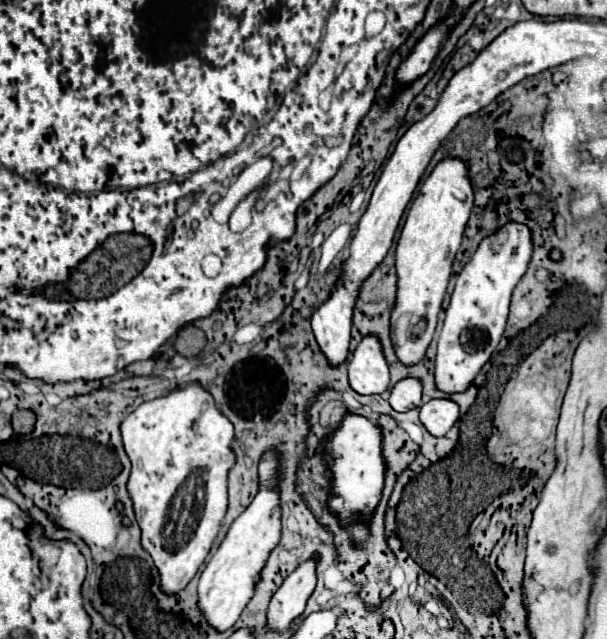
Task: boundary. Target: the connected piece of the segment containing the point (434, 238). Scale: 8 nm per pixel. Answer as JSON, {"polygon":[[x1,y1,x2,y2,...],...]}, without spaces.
{"polygon":[[446,158,424,180,420,194,414,198,408,210,396,246,398,290,390,314,390,338,396,358,404,366,418,364,432,342,438,312,452,274,452,262,460,248,472,204,474,190,468,178,468,164,458,158]]}

